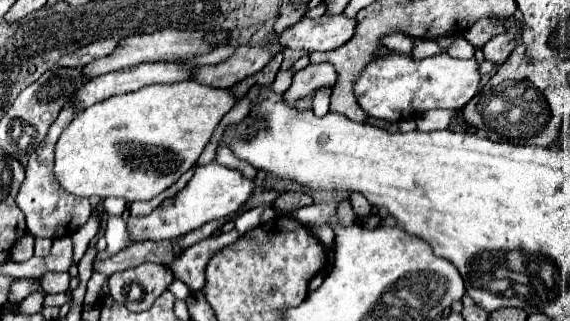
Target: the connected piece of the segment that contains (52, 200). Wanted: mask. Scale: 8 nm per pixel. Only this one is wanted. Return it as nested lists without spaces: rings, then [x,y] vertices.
[[[63,108],[55,120],[55,124],[51,126],[47,138],[41,142],[37,154],[31,154],[29,164],[25,168],[25,180],[21,184],[21,190],[17,194],[17,204],[23,210],[25,218],[27,218],[27,230],[35,236],[35,238],[61,238],[61,236],[71,236],[79,226],[83,226],[91,214],[91,204],[87,198],[79,198],[73,194],[67,194],[55,174],[53,174],[53,148],[55,142],[61,134],[61,130],[73,120],[73,108]]]

